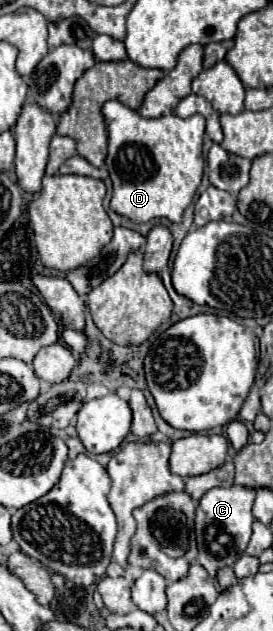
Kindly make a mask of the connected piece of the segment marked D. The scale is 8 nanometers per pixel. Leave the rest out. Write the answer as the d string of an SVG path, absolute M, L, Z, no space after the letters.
M118 100L104 104L108 126L106 168L112 180L110 208L132 222L166 218L180 222L204 174L204 116L178 118L174 114L144 118Z

